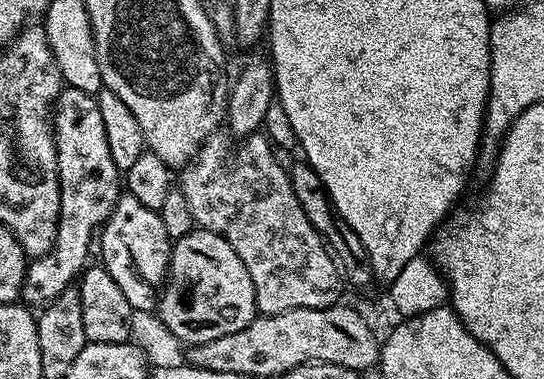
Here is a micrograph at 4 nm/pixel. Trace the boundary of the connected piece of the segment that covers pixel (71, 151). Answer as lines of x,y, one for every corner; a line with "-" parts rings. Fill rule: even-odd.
65,85
56,97
55,106
52,107
52,135
56,138
56,159
60,177
60,219
56,225
56,239
52,250
40,258
31,259
28,264
20,298
32,308
40,308
53,302
79,279
90,262
88,249
91,246
93,249
98,231
114,212
114,204
122,193
122,171
110,157
110,144
106,144
106,127
102,124
102,108
93,95

